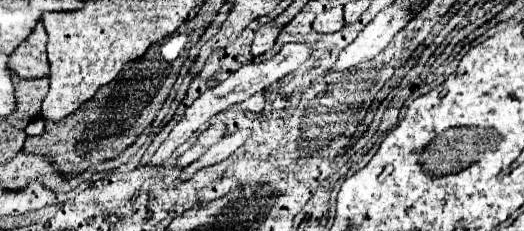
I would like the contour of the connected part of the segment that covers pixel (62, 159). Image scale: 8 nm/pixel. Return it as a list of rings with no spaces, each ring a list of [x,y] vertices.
[[[144,54],[144,58],[130,62],[110,84],[102,86],[92,100],[84,102],[78,108],[78,110],[116,110],[116,112],[92,114],[86,120],[78,122],[78,110],[76,110],[58,122],[44,120],[46,124],[44,132],[40,136],[28,136],[24,142],[24,152],[50,160],[64,178],[78,176],[98,162],[116,158],[118,154],[122,154],[122,150],[132,146],[136,138],[152,124],[164,100],[168,98],[184,60],[186,54],[168,64],[160,60],[160,54]]]

